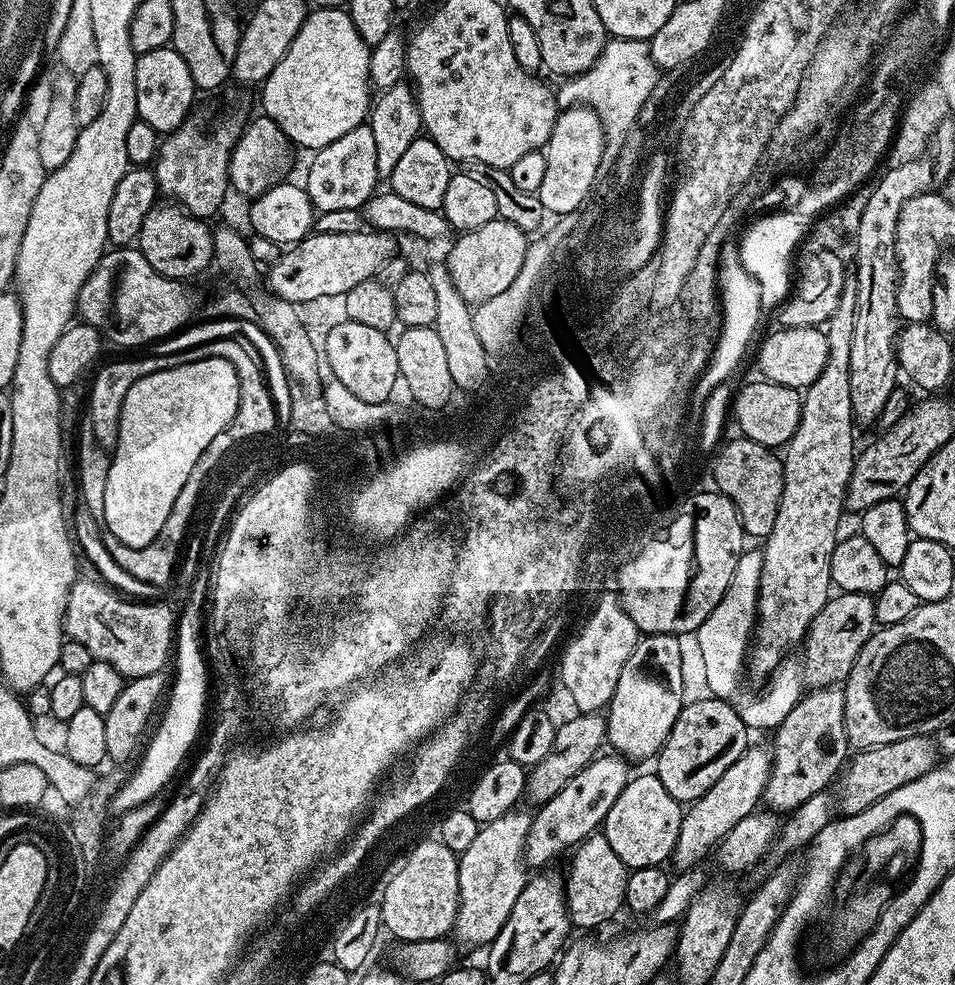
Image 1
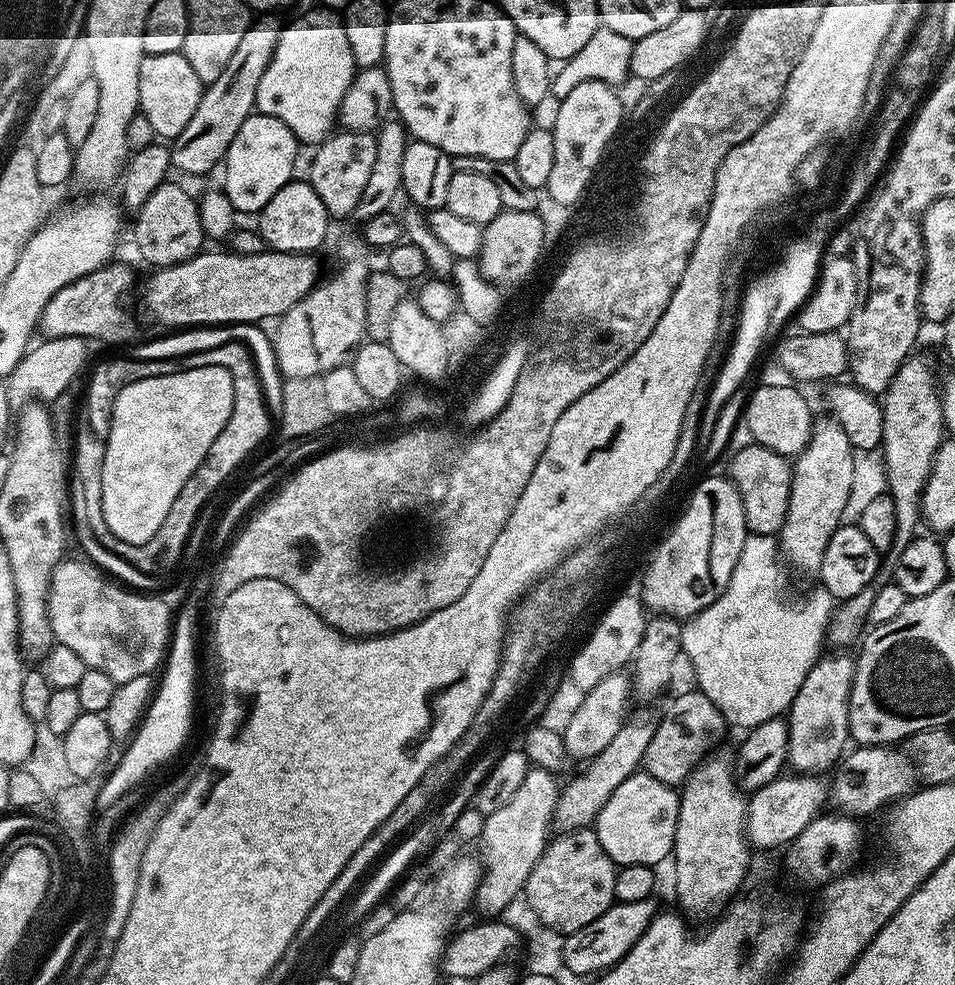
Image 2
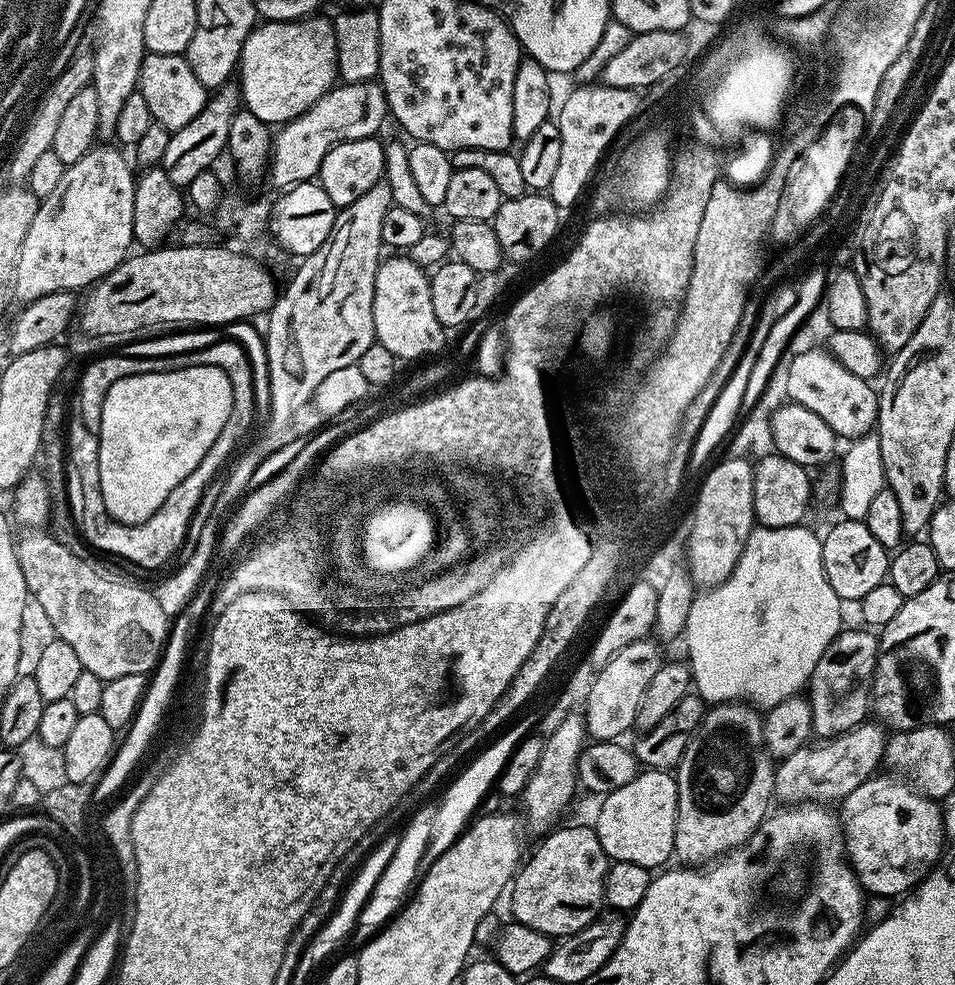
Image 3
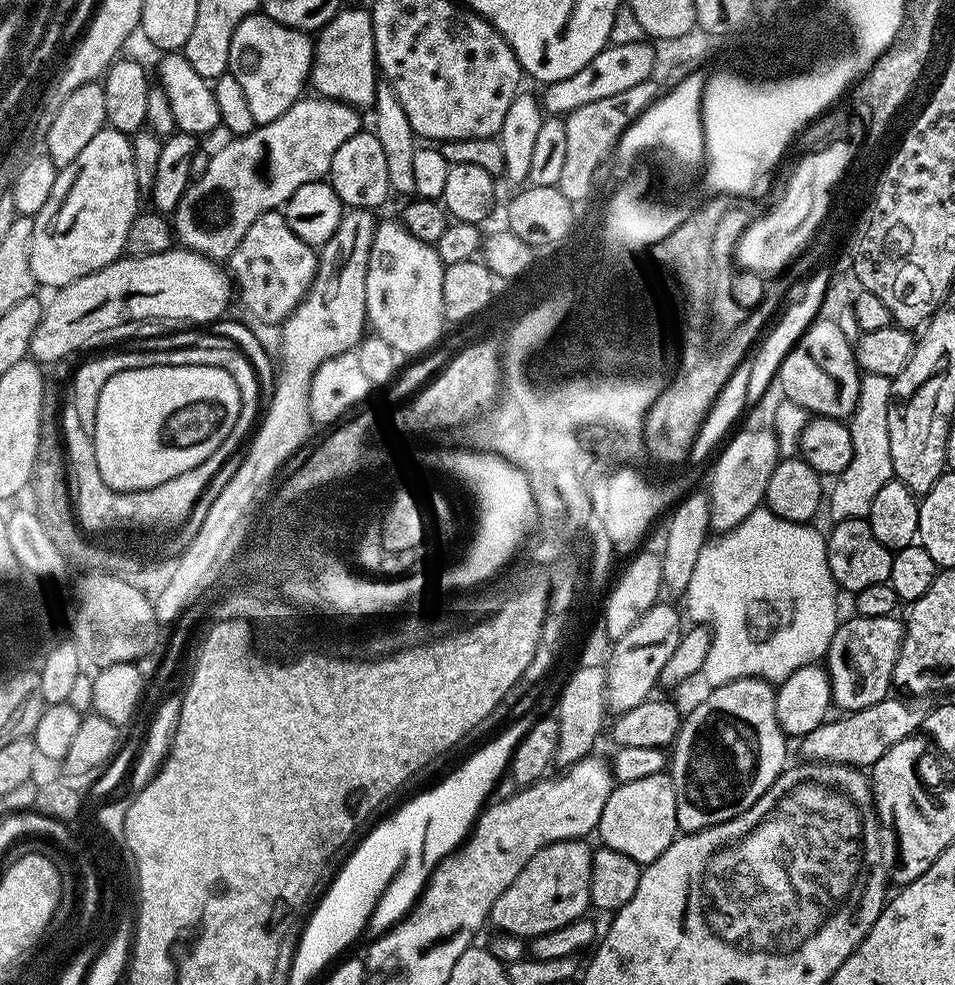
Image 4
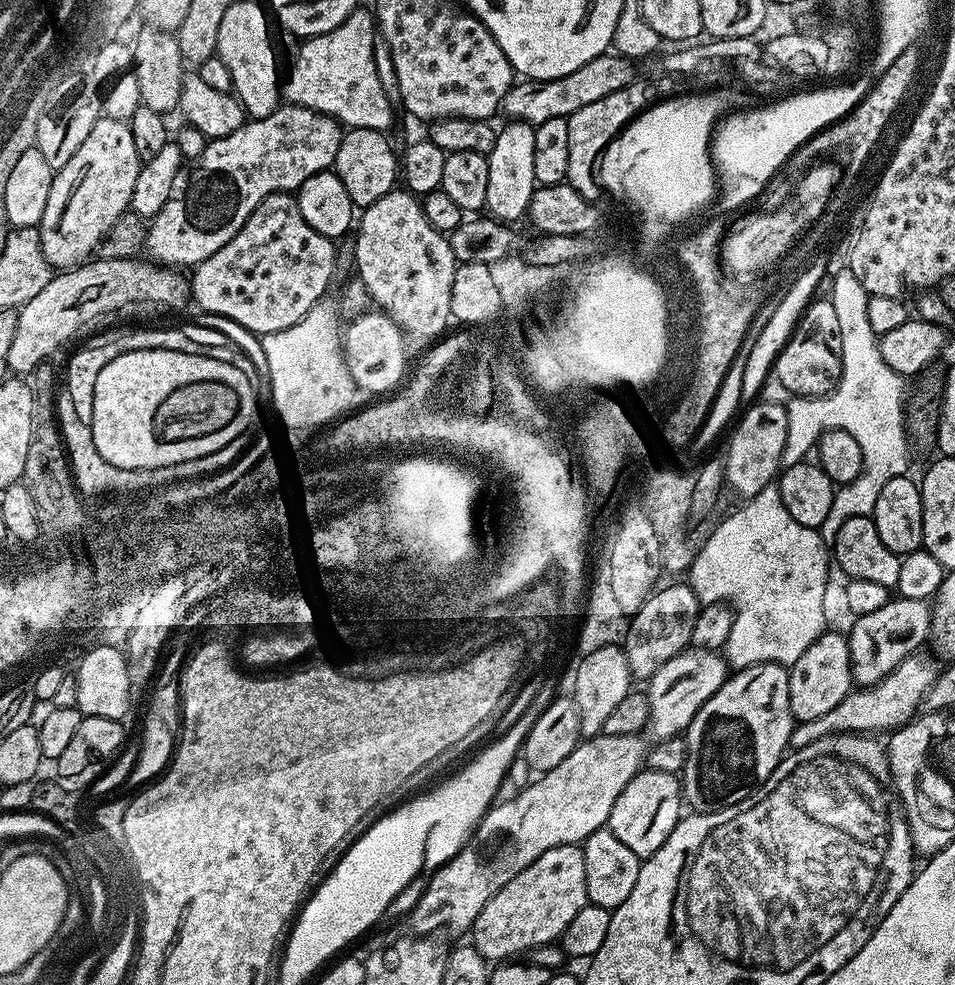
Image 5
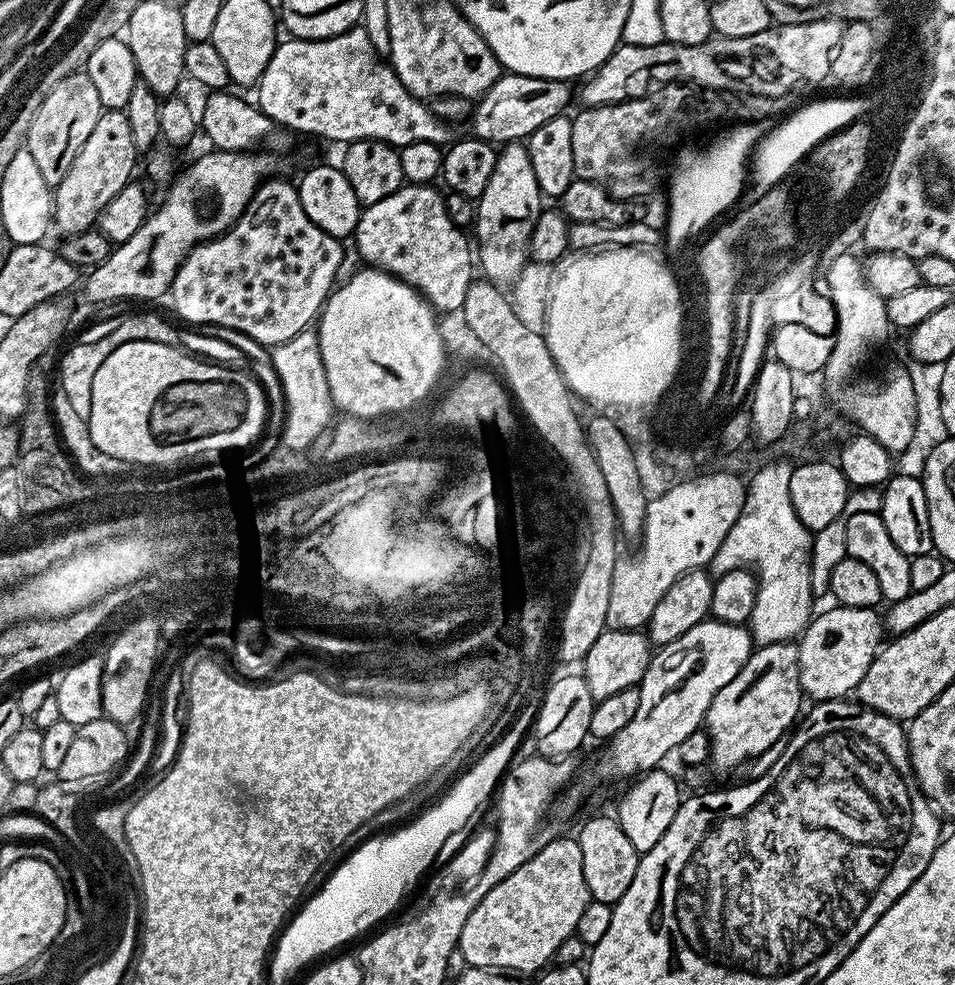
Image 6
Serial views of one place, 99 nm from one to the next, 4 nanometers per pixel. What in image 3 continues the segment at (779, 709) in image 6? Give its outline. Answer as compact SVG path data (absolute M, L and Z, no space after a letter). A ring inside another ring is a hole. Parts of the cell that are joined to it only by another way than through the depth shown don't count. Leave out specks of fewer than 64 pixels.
M744 702L722 703L709 707L705 711L703 718L700 719L699 726L689 736L686 742L686 750L682 754L679 764L674 769L674 775L678 786L678 810L676 811L676 833L674 834L675 859L684 866L703 866L709 860L714 860L717 856L724 855L731 848L739 848L740 845L751 838L754 830L764 821L765 816L769 815L768 799L770 801L773 799L776 787L774 760L773 757L769 756L768 749L764 747L764 721L761 713Z

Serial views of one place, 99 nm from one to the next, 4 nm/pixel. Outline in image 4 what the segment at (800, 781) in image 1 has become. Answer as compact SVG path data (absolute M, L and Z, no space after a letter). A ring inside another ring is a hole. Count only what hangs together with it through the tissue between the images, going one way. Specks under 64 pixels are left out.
M855 614L849 616L845 624L844 621L837 623L826 657L832 702L844 714L866 710L866 706L874 706L874 702L889 699L888 688L893 687L892 675L906 627L905 621L896 620L895 615L882 618L866 618Z

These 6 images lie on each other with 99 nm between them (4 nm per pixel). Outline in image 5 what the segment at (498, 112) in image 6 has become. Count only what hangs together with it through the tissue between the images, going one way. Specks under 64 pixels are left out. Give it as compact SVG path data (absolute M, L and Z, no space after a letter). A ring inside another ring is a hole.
M605 54L586 62L586 66L578 66L574 74L566 74L562 78L513 83L502 105L503 115L508 115L509 121L533 126L550 122L550 118L570 117L582 110L582 106L590 106L590 102L598 102L598 98L606 98L606 94L614 94L614 90L622 90L633 83L632 68L633 61L626 57Z

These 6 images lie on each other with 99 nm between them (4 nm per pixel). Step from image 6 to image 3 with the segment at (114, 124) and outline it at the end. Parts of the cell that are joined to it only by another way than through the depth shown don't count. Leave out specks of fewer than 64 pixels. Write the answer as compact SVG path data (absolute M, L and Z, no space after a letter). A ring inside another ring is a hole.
M108 142L91 148L78 162L67 165L54 194L40 200L40 209L26 230L26 242L16 267L14 296L17 301L37 300L46 294L72 292L101 280L121 264L133 247L134 190L133 165Z

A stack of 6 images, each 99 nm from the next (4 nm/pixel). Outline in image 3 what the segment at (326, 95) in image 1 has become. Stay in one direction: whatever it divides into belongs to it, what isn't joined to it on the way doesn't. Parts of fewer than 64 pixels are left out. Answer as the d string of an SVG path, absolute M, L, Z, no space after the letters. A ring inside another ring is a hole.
M313 14L303 20L257 23L242 46L238 65L242 104L263 124L283 126L290 123L310 110L310 106L329 92L337 80L336 26L324 14Z

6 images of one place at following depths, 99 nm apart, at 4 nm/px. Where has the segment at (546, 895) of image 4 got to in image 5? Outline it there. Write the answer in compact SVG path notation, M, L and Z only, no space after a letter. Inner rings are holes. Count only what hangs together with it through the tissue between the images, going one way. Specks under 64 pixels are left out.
M578 844L554 846L554 850L546 850L546 854L534 858L522 874L510 878L510 882L506 882L506 886L482 906L470 929L470 944L488 962L523 957L539 944L559 941L566 926L574 922L574 914L587 903L583 847Z

